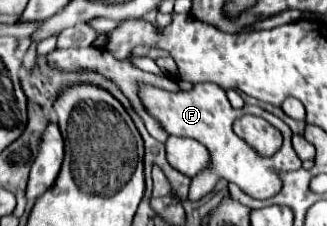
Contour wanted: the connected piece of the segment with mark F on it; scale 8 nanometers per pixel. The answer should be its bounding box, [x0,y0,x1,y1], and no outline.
[143,83,301,201]

